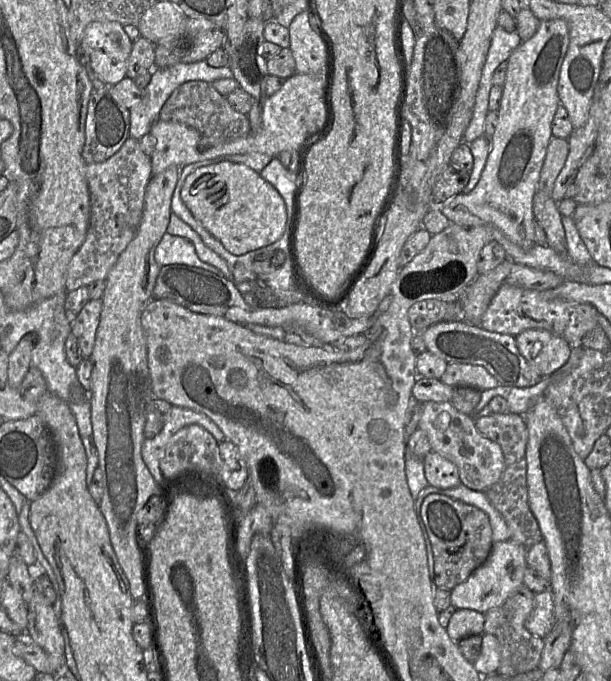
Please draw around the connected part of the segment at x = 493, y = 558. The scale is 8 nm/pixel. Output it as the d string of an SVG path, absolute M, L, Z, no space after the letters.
M511 540L493 544L486 562L465 582L451 591L451 605L456 609L471 609L483 614L501 606L521 586L528 568L527 549Z

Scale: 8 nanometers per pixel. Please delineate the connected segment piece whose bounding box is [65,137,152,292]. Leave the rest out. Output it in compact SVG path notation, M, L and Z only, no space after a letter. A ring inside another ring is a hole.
M131 137L104 162L87 165L90 218L86 238L67 269L67 292L82 286L87 287L94 281L106 280L110 269L136 235L142 219L146 188L151 177L151 158L141 150L139 139Z

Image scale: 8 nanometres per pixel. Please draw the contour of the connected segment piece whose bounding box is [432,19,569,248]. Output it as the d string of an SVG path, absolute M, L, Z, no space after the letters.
M564 19L544 20L540 21L536 33L511 54L497 111L498 121L492 138L492 148L478 184L470 193L457 194L442 204L435 206L433 200L432 207L440 209L451 223L461 226L491 226L502 231L512 242L523 248L530 248L535 244L536 218L533 212L533 197L539 190L540 172L547 147L553 137L552 122L560 105L557 87L568 45L567 22Z

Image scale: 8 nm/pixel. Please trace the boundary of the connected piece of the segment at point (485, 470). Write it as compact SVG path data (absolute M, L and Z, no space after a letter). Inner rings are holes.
M451 401L423 402L418 428L426 434L431 450L457 466L461 483L469 489L485 492L500 479L504 470L501 447L484 437L477 430L474 418L459 412Z

